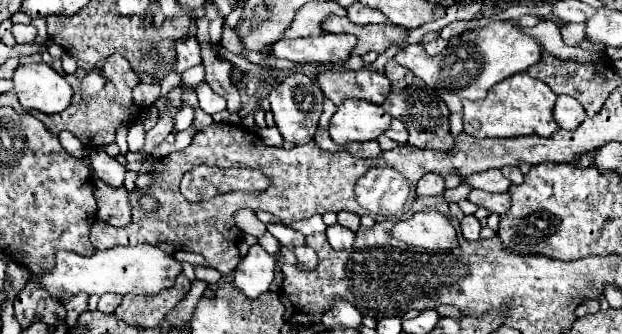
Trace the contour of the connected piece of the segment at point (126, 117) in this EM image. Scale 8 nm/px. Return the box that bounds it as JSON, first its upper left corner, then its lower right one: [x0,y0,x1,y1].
[33,56,141,148]

